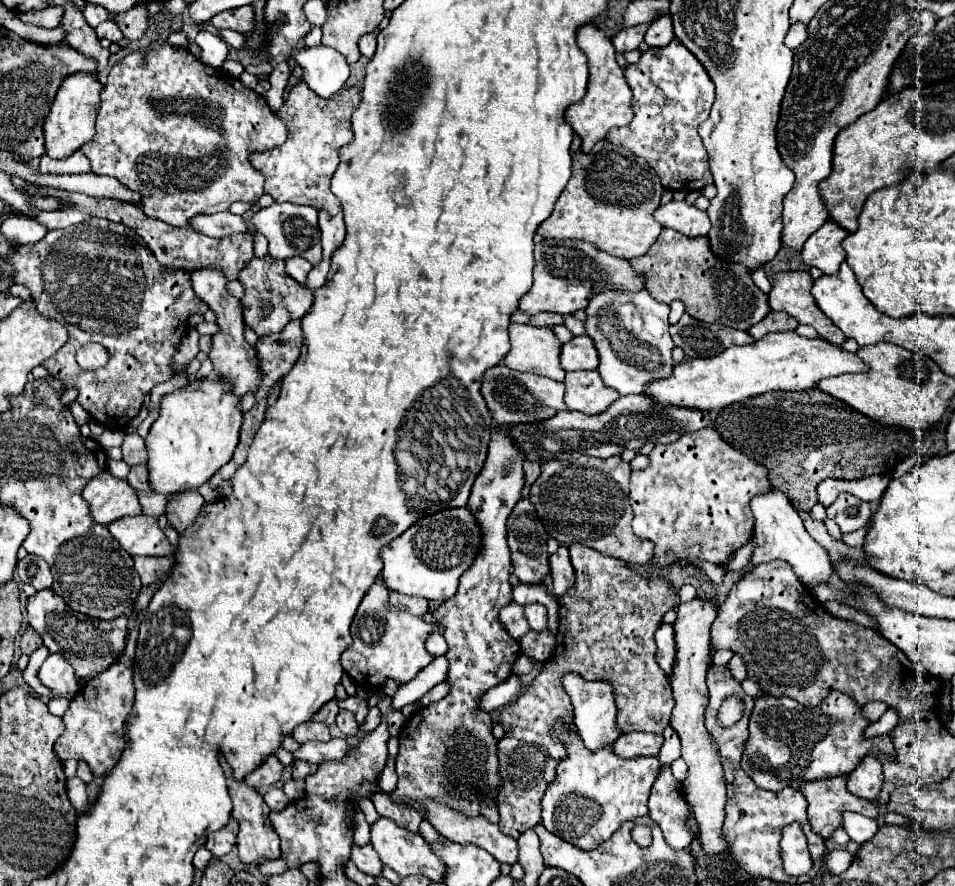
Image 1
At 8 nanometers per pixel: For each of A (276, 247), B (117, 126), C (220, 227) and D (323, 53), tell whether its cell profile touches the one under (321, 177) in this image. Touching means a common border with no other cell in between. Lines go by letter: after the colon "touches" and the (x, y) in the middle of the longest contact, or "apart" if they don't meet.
A: touches (297, 204)
B: touches (268, 149)
C: apart
D: touches (318, 94)

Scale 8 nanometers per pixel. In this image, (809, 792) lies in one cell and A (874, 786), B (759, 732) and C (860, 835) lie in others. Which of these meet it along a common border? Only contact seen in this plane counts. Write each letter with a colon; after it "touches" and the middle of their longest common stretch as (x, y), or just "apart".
A: touches (855, 794)
B: touches (820, 779)
C: touches (855, 812)

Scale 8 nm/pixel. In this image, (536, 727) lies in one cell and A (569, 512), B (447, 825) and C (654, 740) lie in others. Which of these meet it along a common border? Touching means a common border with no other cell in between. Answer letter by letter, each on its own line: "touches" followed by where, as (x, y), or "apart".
A: touches (600, 551)
B: touches (505, 834)
C: touches (643, 731)

